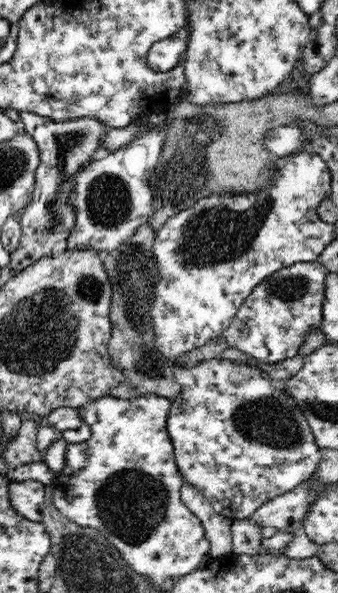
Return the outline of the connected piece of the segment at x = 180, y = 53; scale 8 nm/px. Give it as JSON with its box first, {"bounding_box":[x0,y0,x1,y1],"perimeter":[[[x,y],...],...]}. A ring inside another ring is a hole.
{"bounding_box":[147,25,189,73],"perimeter":[[[183,25],[173,36],[158,40],[149,48],[147,63],[156,73],[173,70],[177,64],[184,64],[189,42],[189,25]]]}

